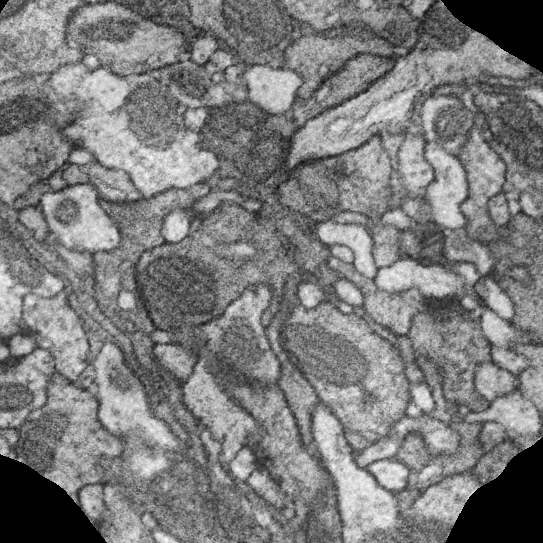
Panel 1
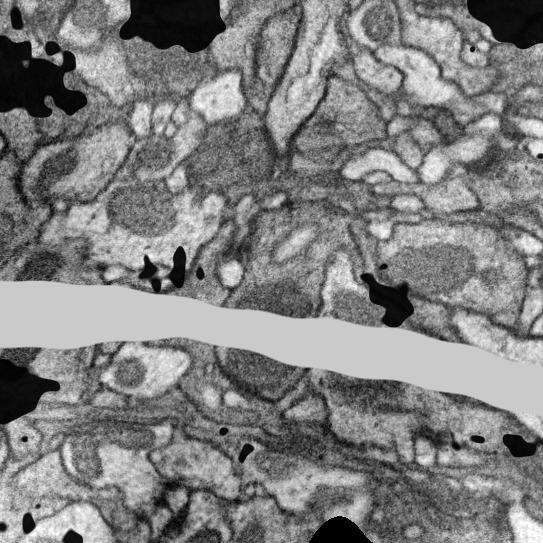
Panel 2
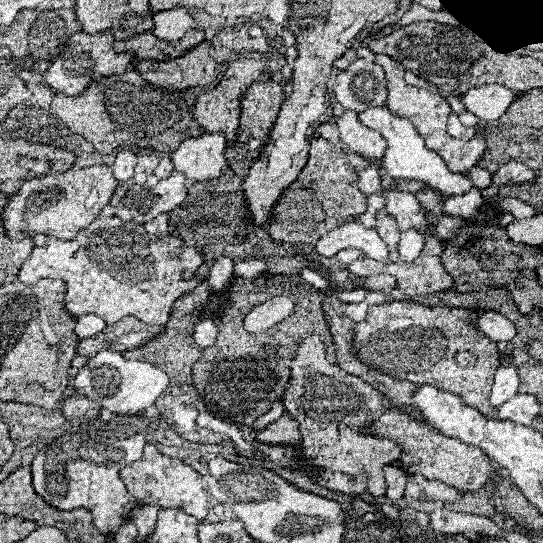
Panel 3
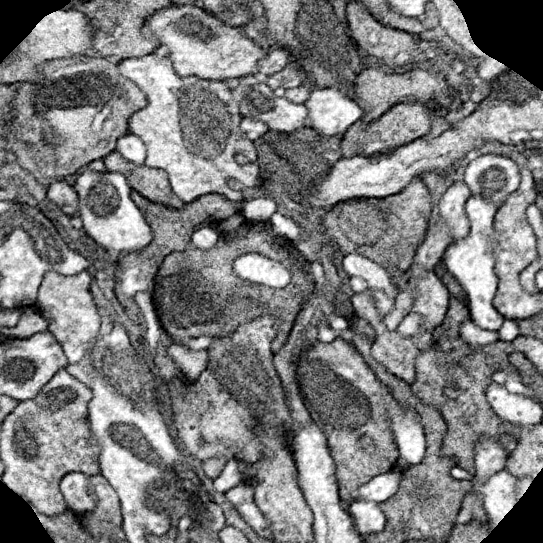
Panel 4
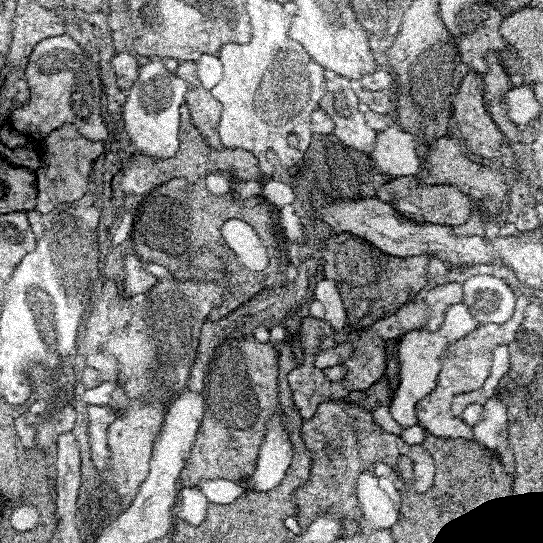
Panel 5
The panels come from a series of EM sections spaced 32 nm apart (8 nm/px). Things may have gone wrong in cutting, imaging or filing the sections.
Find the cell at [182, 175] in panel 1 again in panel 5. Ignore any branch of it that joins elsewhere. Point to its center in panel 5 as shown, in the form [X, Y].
[270, 87]

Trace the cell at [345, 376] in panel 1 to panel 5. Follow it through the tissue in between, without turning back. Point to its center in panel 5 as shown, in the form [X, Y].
[240, 390]

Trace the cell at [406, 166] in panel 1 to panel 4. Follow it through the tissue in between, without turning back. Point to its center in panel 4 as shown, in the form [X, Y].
[451, 209]

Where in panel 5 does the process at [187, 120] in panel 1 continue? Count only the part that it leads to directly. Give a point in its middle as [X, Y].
[321, 125]

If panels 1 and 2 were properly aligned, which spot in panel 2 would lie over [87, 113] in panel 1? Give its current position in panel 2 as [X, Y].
[89, 244]

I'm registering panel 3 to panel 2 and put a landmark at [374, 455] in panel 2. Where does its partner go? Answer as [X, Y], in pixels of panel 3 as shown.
[344, 486]

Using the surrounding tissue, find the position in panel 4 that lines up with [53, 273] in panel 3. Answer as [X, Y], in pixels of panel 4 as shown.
[144, 87]

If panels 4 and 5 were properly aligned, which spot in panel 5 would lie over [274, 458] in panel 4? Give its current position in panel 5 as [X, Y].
[148, 406]

